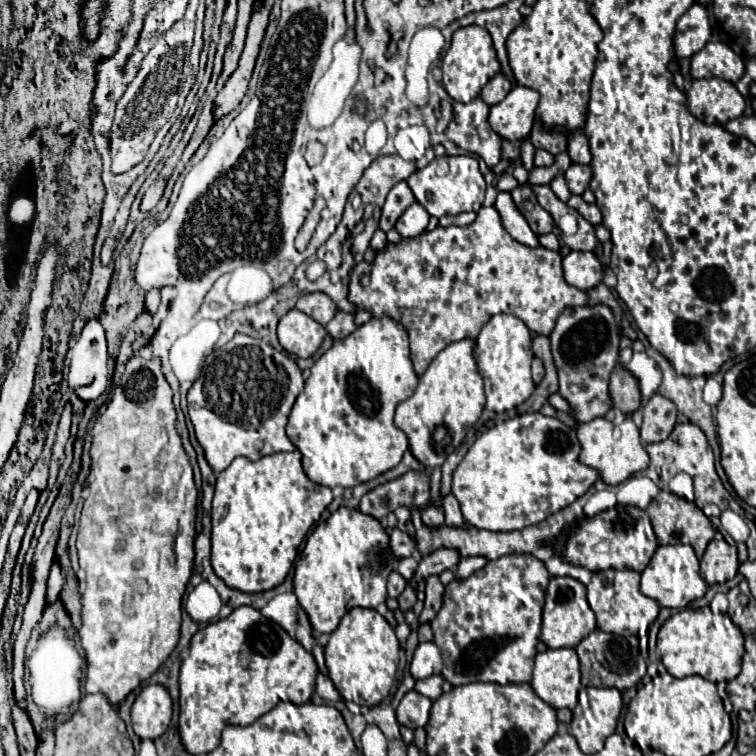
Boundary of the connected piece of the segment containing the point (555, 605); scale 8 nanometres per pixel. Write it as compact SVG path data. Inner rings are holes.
M554 576L546 588L546 604L544 604L544 620L542 620L542 636L540 640L548 648L576 648L576 644L588 636L596 628L594 612L586 600L586 586L570 576Z

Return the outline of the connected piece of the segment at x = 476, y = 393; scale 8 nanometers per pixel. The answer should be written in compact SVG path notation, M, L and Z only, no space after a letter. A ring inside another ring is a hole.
M468 338L448 344L432 360L432 364L428 366L424 376L420 376L420 384L414 390L414 394L396 408L394 424L406 432L406 436L410 440L410 452L426 468L440 466L442 458L446 458L446 454L462 442L462 438L466 436L466 428L472 426L482 414L486 396L484 396L484 382L478 372L478 362L476 362L474 350L476 350L476 342L468 340ZM436 426L446 426L446 430L452 438L452 444L450 444L450 448L444 450L444 454L438 454L434 450L434 444L430 438Z

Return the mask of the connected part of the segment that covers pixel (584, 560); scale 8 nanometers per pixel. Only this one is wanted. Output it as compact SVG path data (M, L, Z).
M616 506L590 520L582 520L560 544L560 550L568 562L586 566L592 572L608 568L642 572L658 547L650 519L642 518L642 510L636 506Z

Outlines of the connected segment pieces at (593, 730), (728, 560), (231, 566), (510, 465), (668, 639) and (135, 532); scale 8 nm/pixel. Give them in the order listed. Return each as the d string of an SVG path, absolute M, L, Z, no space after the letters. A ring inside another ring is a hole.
M583 687L574 708L570 734L584 754L596 754L616 728L622 694L616 688Z
M720 534L708 544L702 560L700 560L700 574L706 584L722 584L736 576L738 572L738 554L736 546L730 546Z
M298 450L276 452L262 456L256 462L244 456L234 458L234 462L218 474L212 500L212 568L216 576L240 592L264 592L282 584L298 558L298 548L304 536L330 502L332 490L312 484L302 468L302 456Z
M540 412L510 418L486 430L466 452L462 462L452 474L452 494L460 502L464 520L474 528L490 532L512 532L546 520L550 514L570 506L576 498L584 496L598 480L598 470L578 460L580 442L576 432L558 418L548 418Z
M710 605L686 607L662 624L662 630L657 635L657 653L666 670L676 678L698 674L710 682L728 682L740 674L744 636L727 612L714 614Z
M136 354L136 356L132 356L132 360L128 360L124 376L122 376L122 392L112 396L112 400L106 406L106 412L102 412L94 422L90 458L92 458L92 464L90 464L90 478L92 478L90 496L84 500L84 508L82 508L82 516L80 516L80 528L78 528L78 540L76 540L80 568L86 572L86 592L82 594L82 626L78 628L80 644L86 652L86 664L88 664L84 690L106 694L108 700L118 708L118 704L132 690L136 690L142 680L150 678L158 670L158 666L170 656L170 652L176 648L178 636L180 636L180 624L182 624L182 596L186 592L186 586L188 586L188 580L192 574L194 554L196 554L194 552L194 538L196 538L198 490L194 484L190 458L182 446L180 432L176 430L176 408L172 402L172 388L162 374L162 366L160 366L158 356L150 356L144 360L140 354ZM128 598L132 598L132 602L134 602L130 608L132 612L124 610L128 604Z

